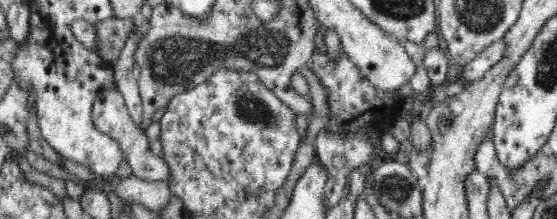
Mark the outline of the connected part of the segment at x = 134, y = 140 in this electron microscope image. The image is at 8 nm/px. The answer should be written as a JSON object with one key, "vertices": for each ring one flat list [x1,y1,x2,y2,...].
{"vertices":[[104,88,98,94,93,104,92,121,94,121,94,127,98,131,108,135,120,145,126,164,128,168,132,169,134,177,148,181,164,180,169,186,171,176,166,161,163,160,162,155,158,156,152,153,144,130,138,129,138,125,135,125,134,121,132,121,124,98,117,88,114,88,114,90]]}

